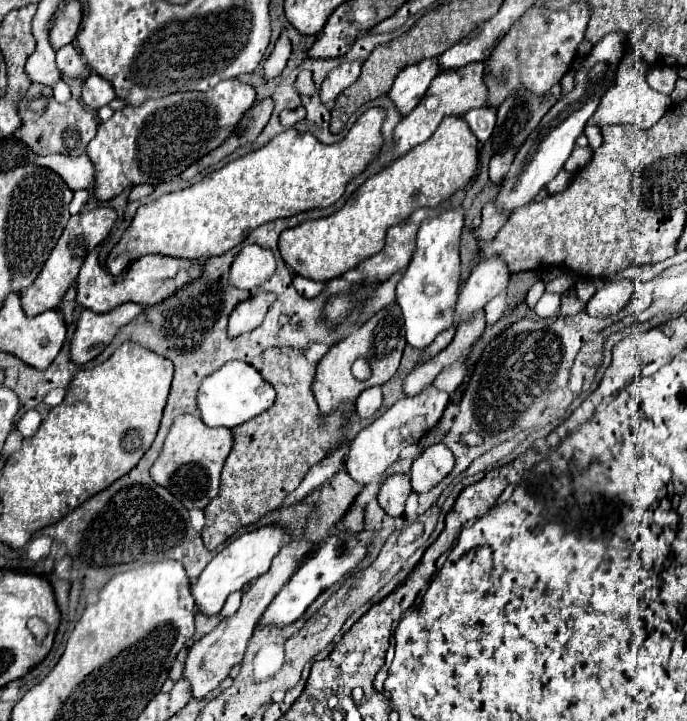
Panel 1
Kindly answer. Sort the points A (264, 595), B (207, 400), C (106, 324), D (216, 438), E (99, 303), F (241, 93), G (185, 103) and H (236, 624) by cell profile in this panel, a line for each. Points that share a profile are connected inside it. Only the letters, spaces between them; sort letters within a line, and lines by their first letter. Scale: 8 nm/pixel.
A H
B
C
D
E
F G

